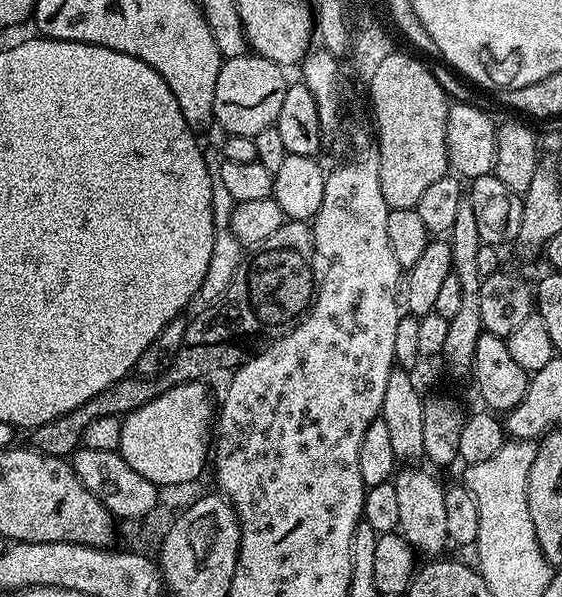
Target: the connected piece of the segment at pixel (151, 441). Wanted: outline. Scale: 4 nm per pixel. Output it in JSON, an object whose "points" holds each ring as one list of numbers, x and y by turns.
{"points":[[200,380,188,381,182,385,172,385,163,395,143,403,135,411,124,414,121,426,121,448,119,450,123,458,143,479,147,479,152,485,164,487,164,485,185,485,193,481,205,469,205,456,211,453,211,430,215,425,215,401,209,398,207,390,201,386]]}

